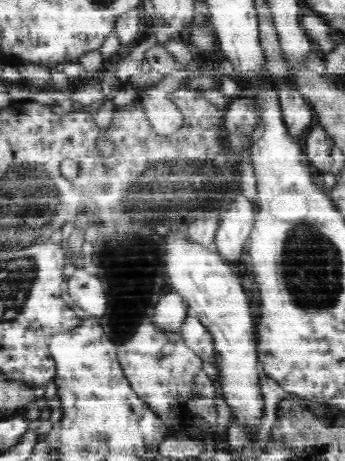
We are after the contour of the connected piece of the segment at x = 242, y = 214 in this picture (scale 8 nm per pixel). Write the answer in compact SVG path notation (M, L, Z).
M237 191L237 201L228 201L229 211L223 215L217 237L215 237L215 251L219 257L233 265L239 261L245 242L249 239L255 221L256 205L247 201L242 193Z

